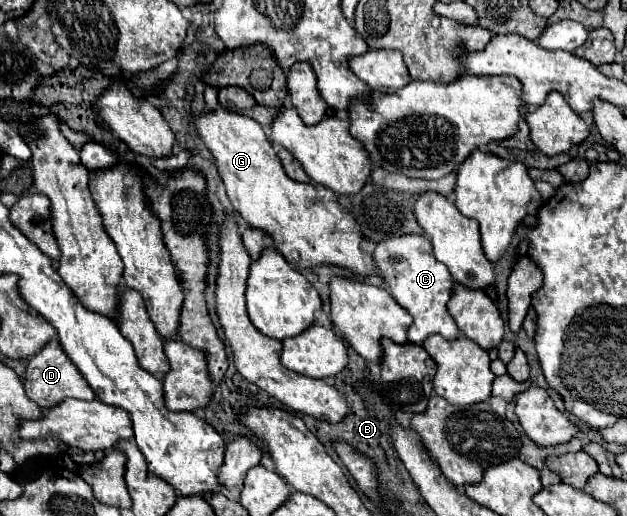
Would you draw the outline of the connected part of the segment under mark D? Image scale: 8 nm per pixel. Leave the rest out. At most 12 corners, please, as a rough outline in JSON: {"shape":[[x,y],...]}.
{"shape":[[57,339],[29,359],[25,391],[43,409],[95,393]]}

